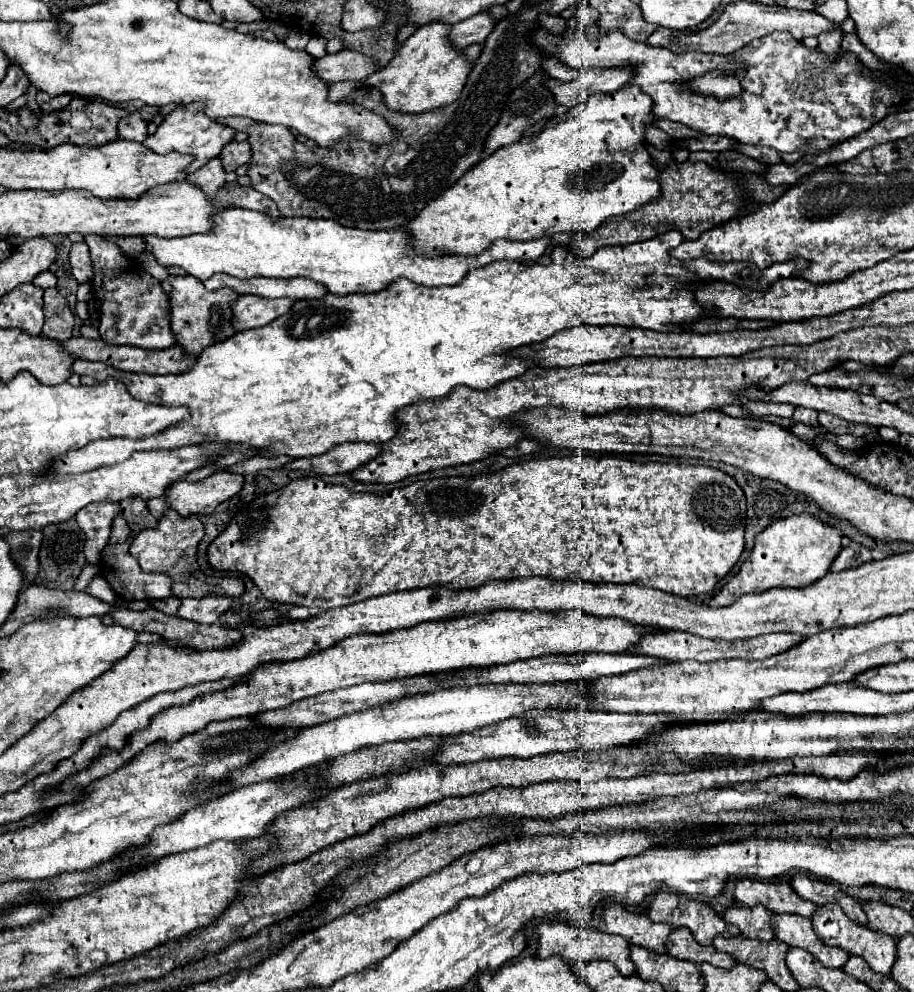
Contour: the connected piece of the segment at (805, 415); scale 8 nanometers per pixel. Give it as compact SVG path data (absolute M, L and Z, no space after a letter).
M796 407L792 419L798 423L804 423L804 425L810 425L810 427L818 427L818 413L804 409L804 407Z

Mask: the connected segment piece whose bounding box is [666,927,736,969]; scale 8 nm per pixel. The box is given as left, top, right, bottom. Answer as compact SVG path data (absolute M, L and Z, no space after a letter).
M678 927L668 935L666 953L678 959L688 959L692 963L712 963L722 969L730 969L736 965L730 955L716 951L712 945L700 945L698 941L694 941L694 935L686 927Z

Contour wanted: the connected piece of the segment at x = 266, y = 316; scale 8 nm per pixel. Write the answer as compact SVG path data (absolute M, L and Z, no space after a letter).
M240 295L234 303L234 329L246 331L272 323L294 305L294 299L266 299L258 295Z

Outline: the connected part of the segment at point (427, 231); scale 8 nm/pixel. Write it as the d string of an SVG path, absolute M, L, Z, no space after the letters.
M628 85L610 95L590 95L586 103L568 109L566 115L556 123L546 125L538 135L522 137L488 155L482 165L474 167L474 171L466 171L466 175L462 175L462 179L450 187L438 203L430 203L408 229L414 231L414 241L426 251L426 255L474 255L484 251L496 239L530 241L542 237L542 233L590 233L608 217L626 215L660 195L660 173L652 167L644 135L650 125L654 125L652 99L636 85Z

